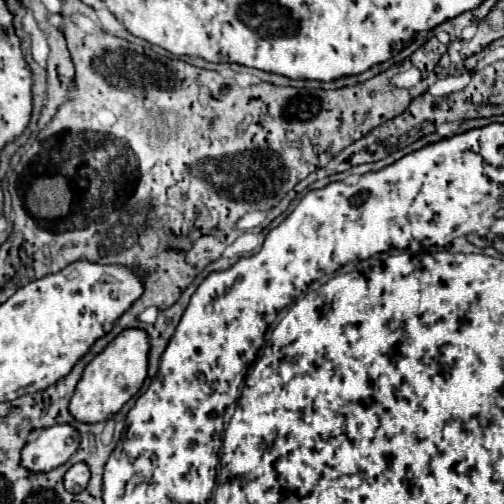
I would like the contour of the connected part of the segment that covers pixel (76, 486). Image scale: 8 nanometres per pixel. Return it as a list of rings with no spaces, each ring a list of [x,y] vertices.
[[[77,463],[77,465],[73,465],[73,467],[65,473],[63,485],[65,485],[65,489],[67,489],[69,493],[81,493],[81,491],[87,487],[89,477],[91,477],[89,467],[87,467],[85,463]]]

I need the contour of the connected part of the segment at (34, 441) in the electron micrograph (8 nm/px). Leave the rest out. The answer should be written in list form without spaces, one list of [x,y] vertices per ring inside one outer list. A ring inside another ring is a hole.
[[[53,425],[27,441],[21,451],[21,467],[33,473],[45,473],[63,465],[79,447],[79,433],[69,425]]]

